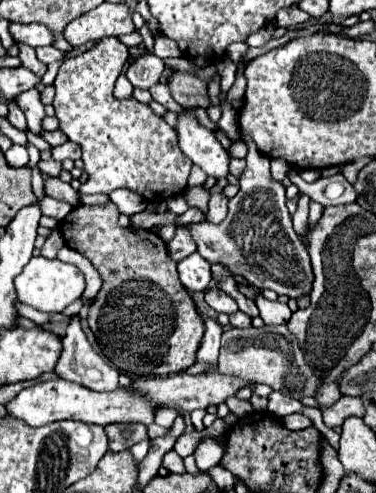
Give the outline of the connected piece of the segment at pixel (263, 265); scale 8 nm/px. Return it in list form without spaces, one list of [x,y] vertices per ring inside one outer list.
[[[241,131],[241,141],[247,145],[247,167],[241,173],[239,181],[259,181],[259,199],[249,199],[249,189],[241,189],[237,193],[237,197],[233,201],[229,201],[229,213],[223,219],[223,223],[209,223],[209,221],[201,221],[201,223],[193,223],[187,225],[191,231],[193,241],[197,243],[197,253],[207,259],[209,263],[219,263],[223,265],[227,271],[231,271],[231,275],[241,275],[245,277],[253,287],[257,289],[271,289],[277,295],[285,295],[289,299],[299,299],[303,295],[309,295],[311,291],[311,283],[313,283],[313,271],[311,271],[311,261],[309,261],[309,253],[305,243],[299,239],[299,235],[293,231],[291,227],[291,215],[285,207],[285,187],[275,181],[271,177],[269,171],[269,157],[261,155],[253,143],[253,139],[249,135],[243,135]]]

